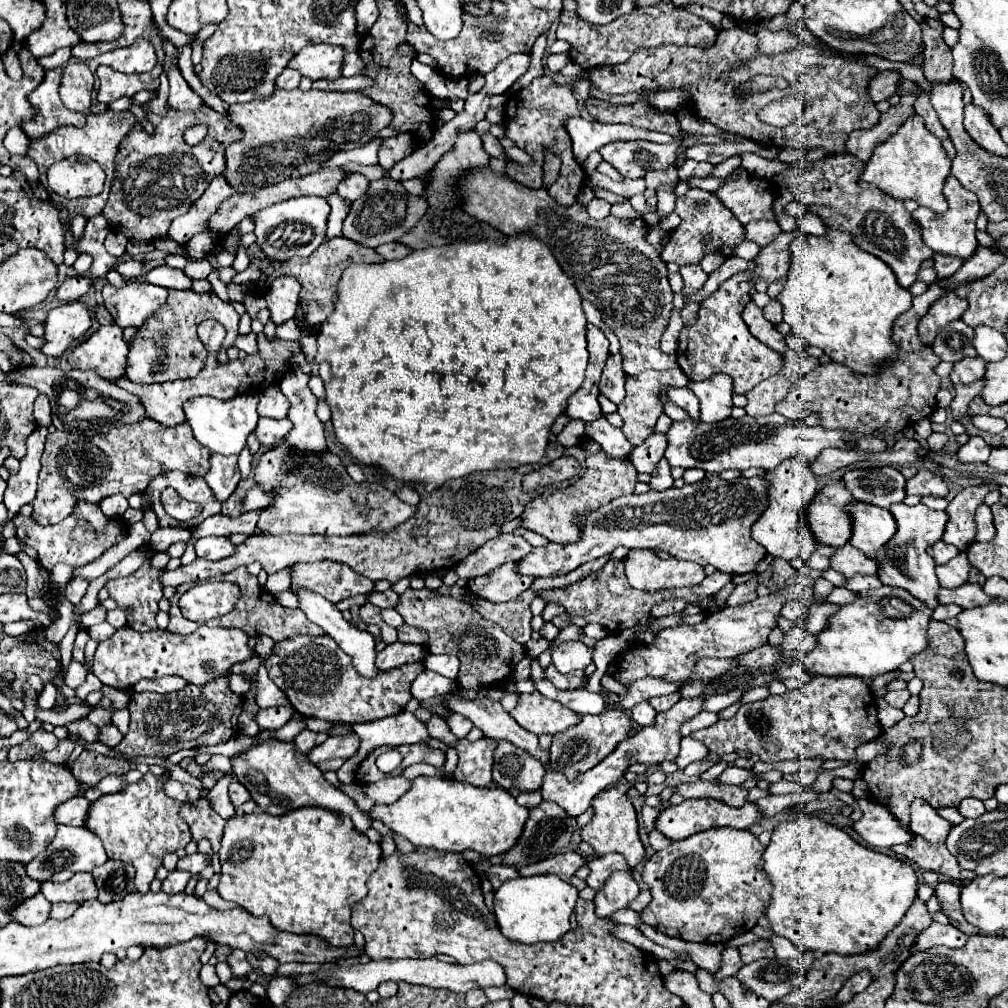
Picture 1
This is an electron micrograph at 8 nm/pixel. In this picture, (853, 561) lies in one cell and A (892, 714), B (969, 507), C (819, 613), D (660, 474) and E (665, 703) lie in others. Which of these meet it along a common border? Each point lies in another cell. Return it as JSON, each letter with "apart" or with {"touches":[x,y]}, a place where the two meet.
{"A":"apart","B":"apart","C":"apart","D":"apart","E":"apart"}

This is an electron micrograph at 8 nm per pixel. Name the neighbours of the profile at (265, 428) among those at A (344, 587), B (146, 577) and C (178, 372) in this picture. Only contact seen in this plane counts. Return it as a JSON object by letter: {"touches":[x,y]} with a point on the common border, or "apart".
{"A":"apart","B":"apart","C":"apart"}

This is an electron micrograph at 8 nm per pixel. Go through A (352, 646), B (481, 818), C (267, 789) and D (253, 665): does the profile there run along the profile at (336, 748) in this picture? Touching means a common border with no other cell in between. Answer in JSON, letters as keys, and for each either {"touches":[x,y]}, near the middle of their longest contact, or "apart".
{"A":"apart","B":"apart","C":{"touches":[310,761]},"D":"apart"}

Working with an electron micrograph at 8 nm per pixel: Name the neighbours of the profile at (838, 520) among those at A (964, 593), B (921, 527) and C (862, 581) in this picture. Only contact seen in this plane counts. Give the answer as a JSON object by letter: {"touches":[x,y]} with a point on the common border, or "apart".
{"A":"apart","B":"apart","C":"apart"}

